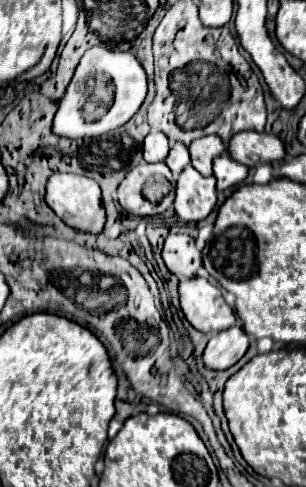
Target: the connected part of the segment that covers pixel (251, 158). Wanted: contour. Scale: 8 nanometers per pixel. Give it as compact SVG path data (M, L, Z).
M239 132L229 142L229 152L233 152L237 162L247 164L249 168L255 168L257 164L277 164L287 156L283 140L265 132Z

